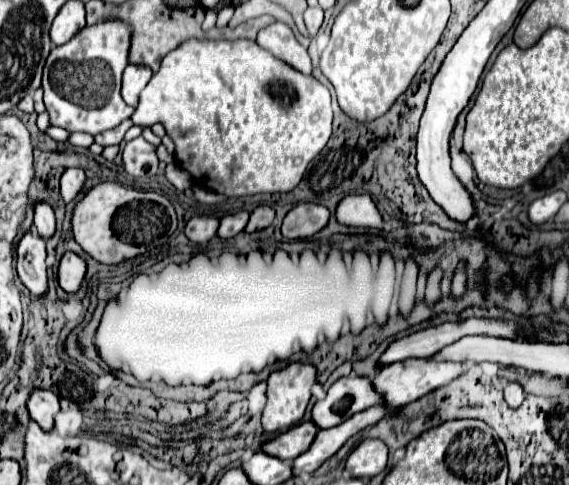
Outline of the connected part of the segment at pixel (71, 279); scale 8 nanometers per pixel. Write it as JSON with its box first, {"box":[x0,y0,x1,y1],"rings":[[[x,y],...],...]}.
{"box":[59,252,87,292],"rings":[[[67,252],[63,258],[61,258],[61,264],[59,264],[59,286],[65,290],[65,292],[79,292],[83,280],[85,280],[85,274],[87,274],[87,262],[75,254],[75,252]]]}

